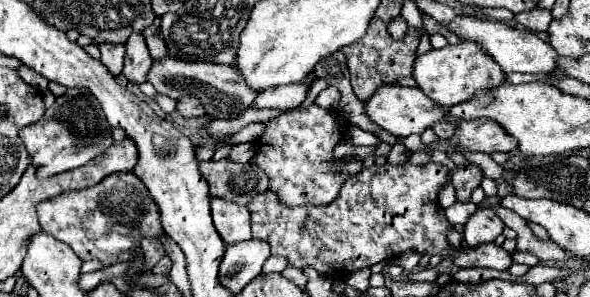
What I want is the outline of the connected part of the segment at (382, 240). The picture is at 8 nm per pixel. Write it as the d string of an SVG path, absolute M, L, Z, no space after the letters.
M411 162L405 164L373 164L369 168L361 168L357 174L349 174L347 180L341 186L341 194L329 204L329 206L285 206L273 190L263 192L261 196L253 198L253 202L247 204L251 212L251 228L253 238L263 238L271 242L271 252L275 256L283 256L289 260L295 268L311 266L319 274L333 278L333 280L345 280L345 276L361 270L371 268L377 262L395 260L403 252L419 252L423 256L443 256L449 258L453 254L451 244L447 240L447 234L451 230L451 224L443 220L443 208L437 200L439 192L445 184L449 184L451 172L443 164L425 164L415 166Z

